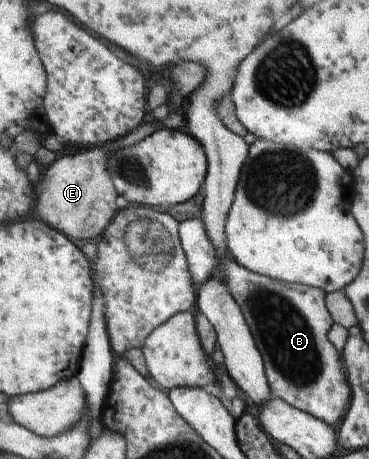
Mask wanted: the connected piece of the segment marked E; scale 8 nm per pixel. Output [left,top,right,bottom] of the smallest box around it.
[35,112,186,240]

